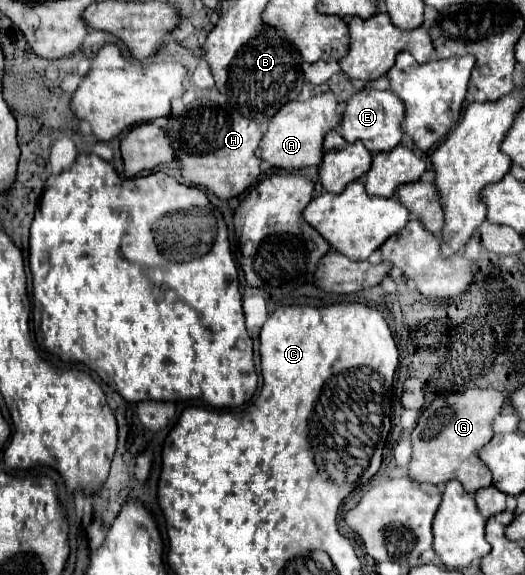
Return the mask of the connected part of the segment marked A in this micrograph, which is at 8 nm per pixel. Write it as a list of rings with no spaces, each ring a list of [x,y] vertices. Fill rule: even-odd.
[[[333,93],[315,95],[307,101],[291,101],[289,105],[281,107],[277,115],[271,117],[269,127],[257,147],[257,157],[267,161],[271,167],[285,171],[319,165],[323,159],[323,137],[339,123],[339,119],[341,115],[337,113],[337,101]]]

